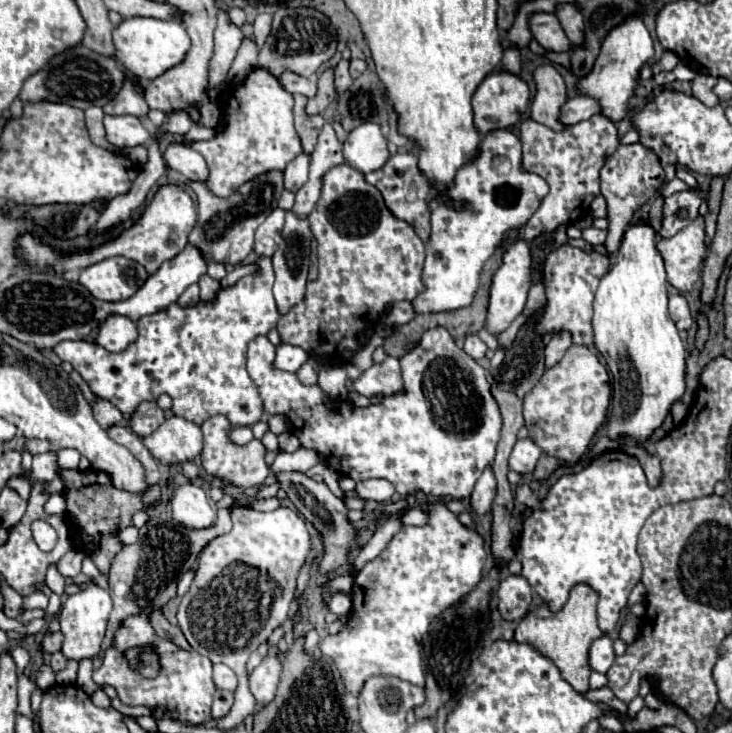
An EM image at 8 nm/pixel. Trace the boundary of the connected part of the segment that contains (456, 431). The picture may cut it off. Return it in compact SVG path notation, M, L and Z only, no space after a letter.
M443 327L425 331L421 343L401 357L405 391L383 397L381 403L369 405L365 409L355 409L345 401L331 401L317 385L301 385L295 373L273 369L273 357L275 345L267 337L255 337L249 343L247 371L257 383L265 413L289 417L291 431L299 437L301 445L319 451L327 465L343 477L351 477L353 481L365 481L373 477L387 479L397 487L397 493L403 499L415 491L421 491L433 499L467 499L485 465L493 463L495 447L501 435L501 415L495 399L491 397L485 369L459 349L449 331Z

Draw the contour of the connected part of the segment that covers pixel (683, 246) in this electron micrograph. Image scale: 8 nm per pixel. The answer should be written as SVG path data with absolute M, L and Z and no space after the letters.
M699 215L675 237L657 241L657 251L663 257L667 281L681 293L691 291L701 277L701 263L707 255L703 217Z

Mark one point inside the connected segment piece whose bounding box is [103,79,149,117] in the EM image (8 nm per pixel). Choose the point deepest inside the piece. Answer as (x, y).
(129, 102)

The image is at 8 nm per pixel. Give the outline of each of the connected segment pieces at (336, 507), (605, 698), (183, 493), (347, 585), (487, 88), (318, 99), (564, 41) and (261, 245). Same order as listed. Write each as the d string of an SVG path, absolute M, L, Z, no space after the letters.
M277 473L277 481L281 483L281 489L289 495L291 503L299 509L299 513L319 531L321 543L323 543L323 555L319 559L319 573L329 575L335 569L349 565L349 555L353 549L357 549L357 529L347 517L347 507L339 497L335 497L325 483L315 483L305 473Z
M609 687L591 689L591 691L587 691L587 693L585 693L585 697L587 697L589 701L593 701L593 703L605 703L605 705L609 705L609 707L613 707L613 709L621 711L621 713L625 713L625 711L627 711L627 705L625 705L625 703L621 703L621 699L617 699Z
M193 483L177 487L171 499L171 507L173 507L173 517L189 529L207 529L213 525L215 511L211 499L201 487Z
M345 575L345 577L335 577L335 579L329 583L329 587L327 587L325 601L327 601L327 597L329 597L329 591L347 591L347 589L351 589L351 587L353 587L353 577L349 577L349 575Z
M507 71L489 73L473 95L473 109L501 109L501 129L519 123L529 105L529 87Z
M327 69L319 77L317 95L313 99L309 99L309 103L305 105L305 113L307 115L323 113L335 99L337 99L337 95L335 95L335 87L333 87L333 69Z
M535 13L529 19L529 27L533 37L547 49L547 51L569 51L571 43L553 13Z
M275 209L255 231L255 253L257 255L267 255L271 257L275 253L275 247L281 239L281 229L283 229L283 219L285 219L285 211L283 209Z

